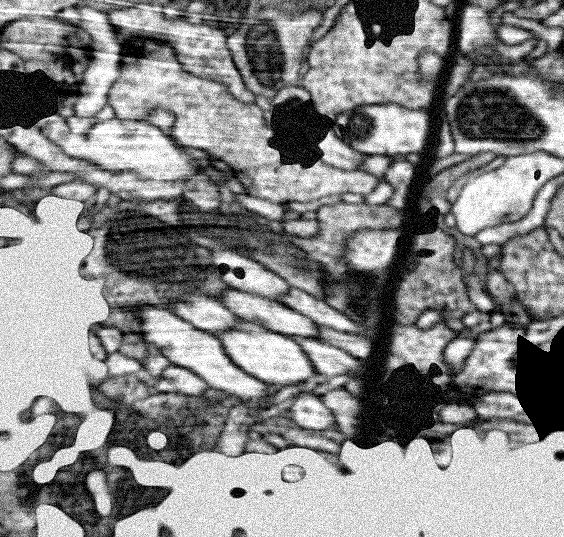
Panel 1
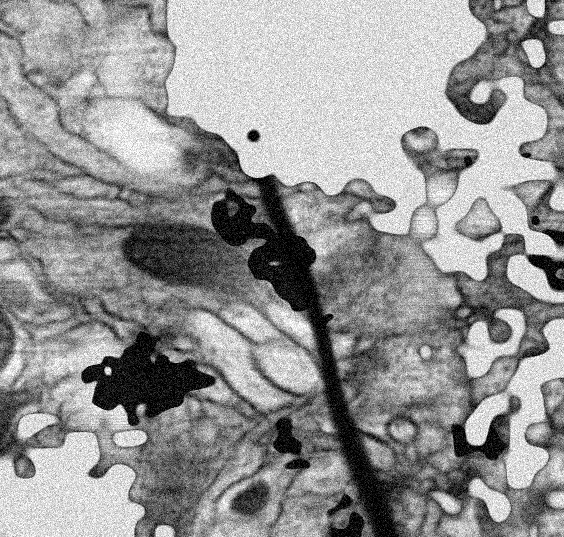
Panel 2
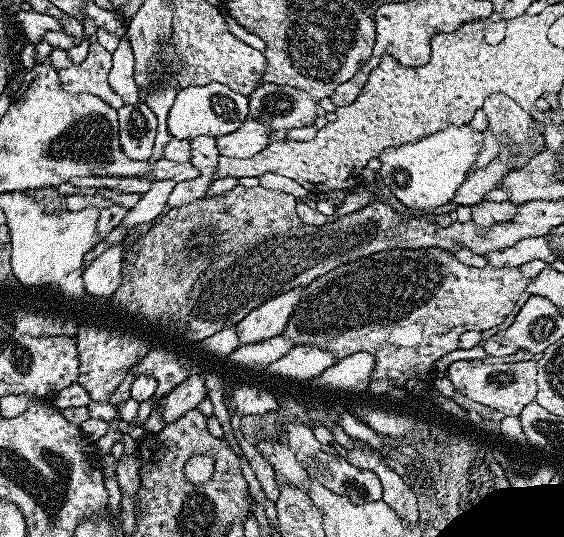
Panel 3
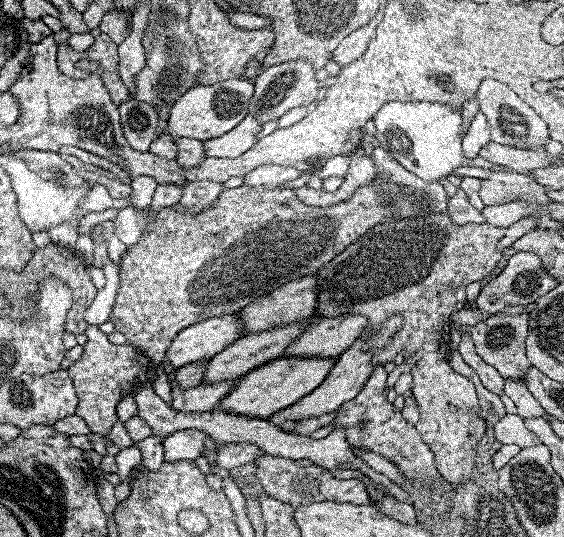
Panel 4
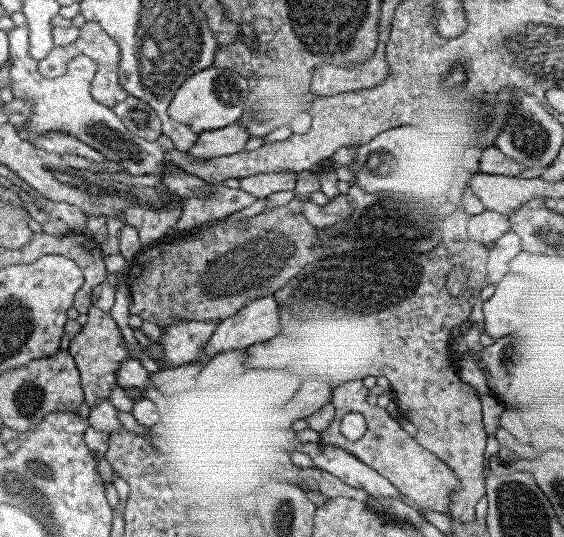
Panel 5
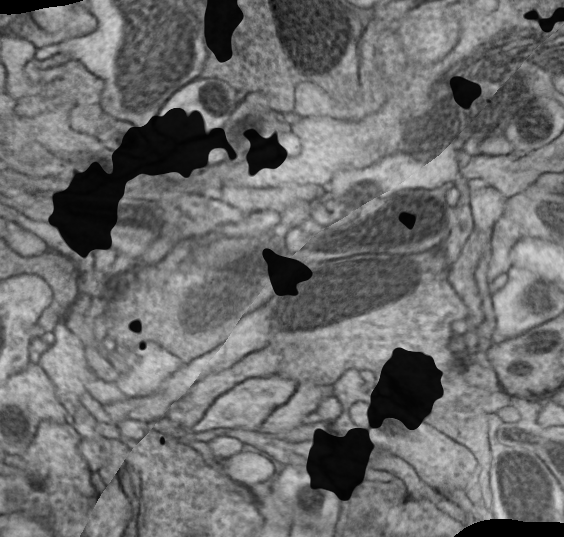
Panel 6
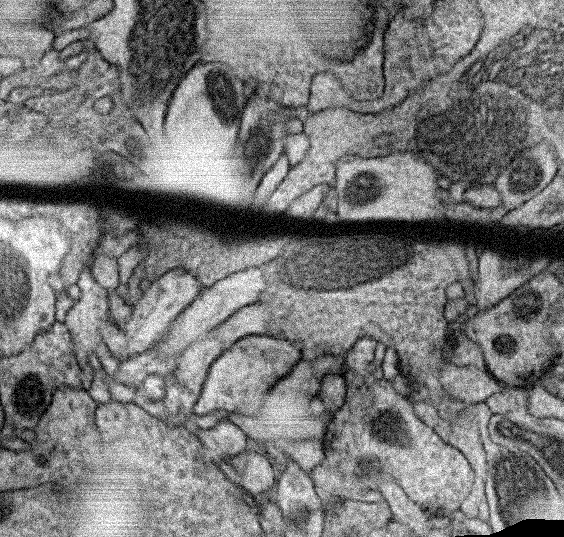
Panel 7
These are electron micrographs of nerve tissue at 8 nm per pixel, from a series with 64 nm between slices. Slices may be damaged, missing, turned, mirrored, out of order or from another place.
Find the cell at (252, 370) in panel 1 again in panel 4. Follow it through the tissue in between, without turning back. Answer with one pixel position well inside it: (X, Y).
(279, 384)

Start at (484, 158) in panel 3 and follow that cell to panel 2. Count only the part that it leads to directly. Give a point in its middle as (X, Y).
(71, 117)

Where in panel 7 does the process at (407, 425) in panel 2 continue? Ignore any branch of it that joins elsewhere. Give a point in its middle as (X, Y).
(155, 386)

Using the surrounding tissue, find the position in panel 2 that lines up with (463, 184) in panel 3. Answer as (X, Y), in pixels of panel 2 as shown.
(113, 162)

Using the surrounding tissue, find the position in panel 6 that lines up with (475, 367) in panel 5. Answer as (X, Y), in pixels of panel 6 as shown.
(486, 360)

